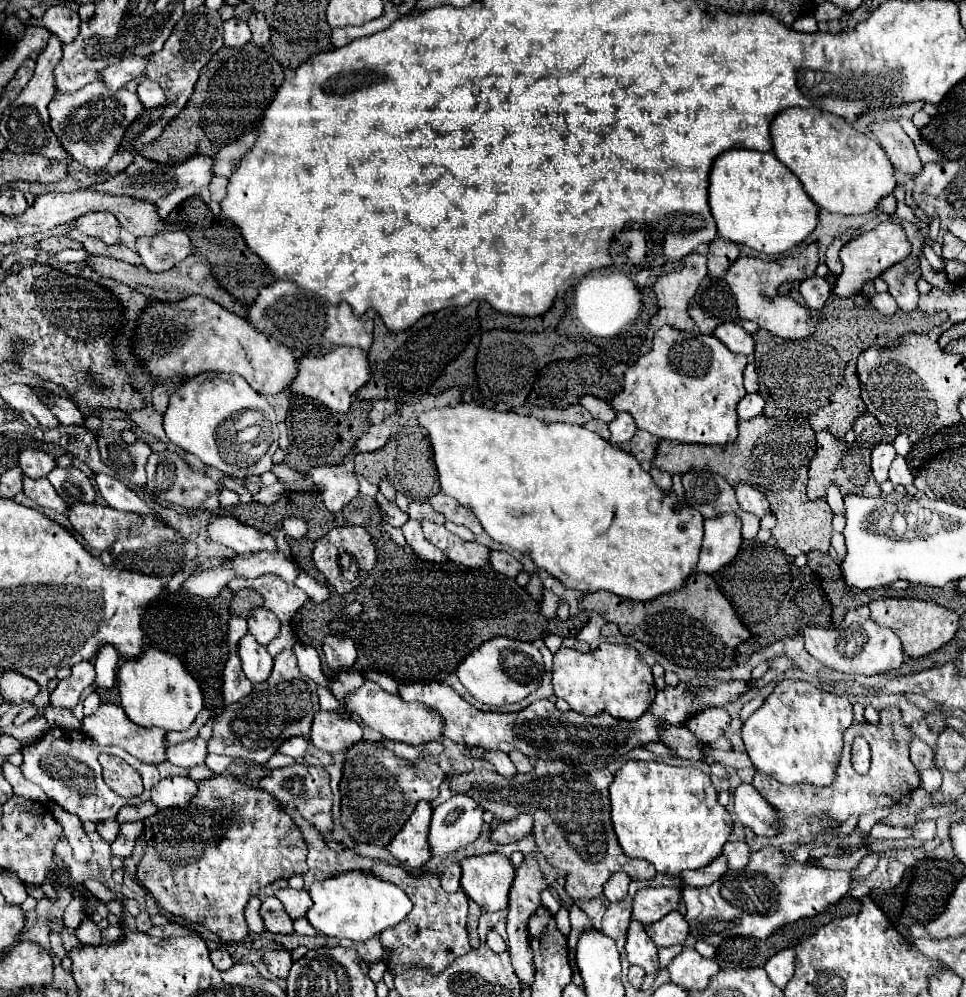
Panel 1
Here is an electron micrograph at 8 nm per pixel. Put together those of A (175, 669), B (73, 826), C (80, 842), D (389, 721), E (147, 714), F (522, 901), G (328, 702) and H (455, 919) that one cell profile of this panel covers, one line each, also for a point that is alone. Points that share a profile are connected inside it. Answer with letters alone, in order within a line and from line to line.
A E
B C
D
F
G
H

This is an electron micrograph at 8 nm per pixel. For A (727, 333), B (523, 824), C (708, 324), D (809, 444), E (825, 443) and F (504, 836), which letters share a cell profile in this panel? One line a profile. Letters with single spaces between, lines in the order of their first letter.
A
B F
C
D
E

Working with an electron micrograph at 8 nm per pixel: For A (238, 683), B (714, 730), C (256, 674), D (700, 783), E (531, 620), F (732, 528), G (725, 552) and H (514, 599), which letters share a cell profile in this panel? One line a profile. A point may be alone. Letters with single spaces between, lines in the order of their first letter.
A
B
C
D
E H
F G

